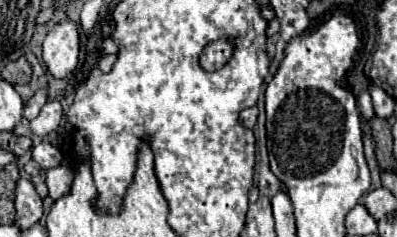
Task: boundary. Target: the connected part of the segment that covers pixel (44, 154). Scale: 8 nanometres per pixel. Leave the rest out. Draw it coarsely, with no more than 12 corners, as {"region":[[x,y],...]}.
{"region":[[49,143],[33,147],[33,159],[45,170],[61,163],[61,151]]}

